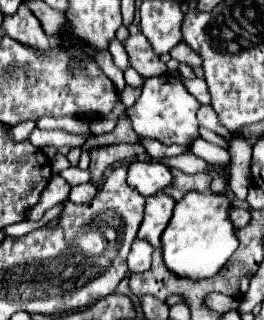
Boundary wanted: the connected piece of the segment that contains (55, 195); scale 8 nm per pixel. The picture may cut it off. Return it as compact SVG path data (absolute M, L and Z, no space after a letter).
M53 176L47 184L47 188L43 190L43 196L39 200L39 204L35 204L35 208L31 208L31 212L27 212L27 220L41 220L43 214L53 208L57 202L67 200L71 186L61 178L61 176Z

